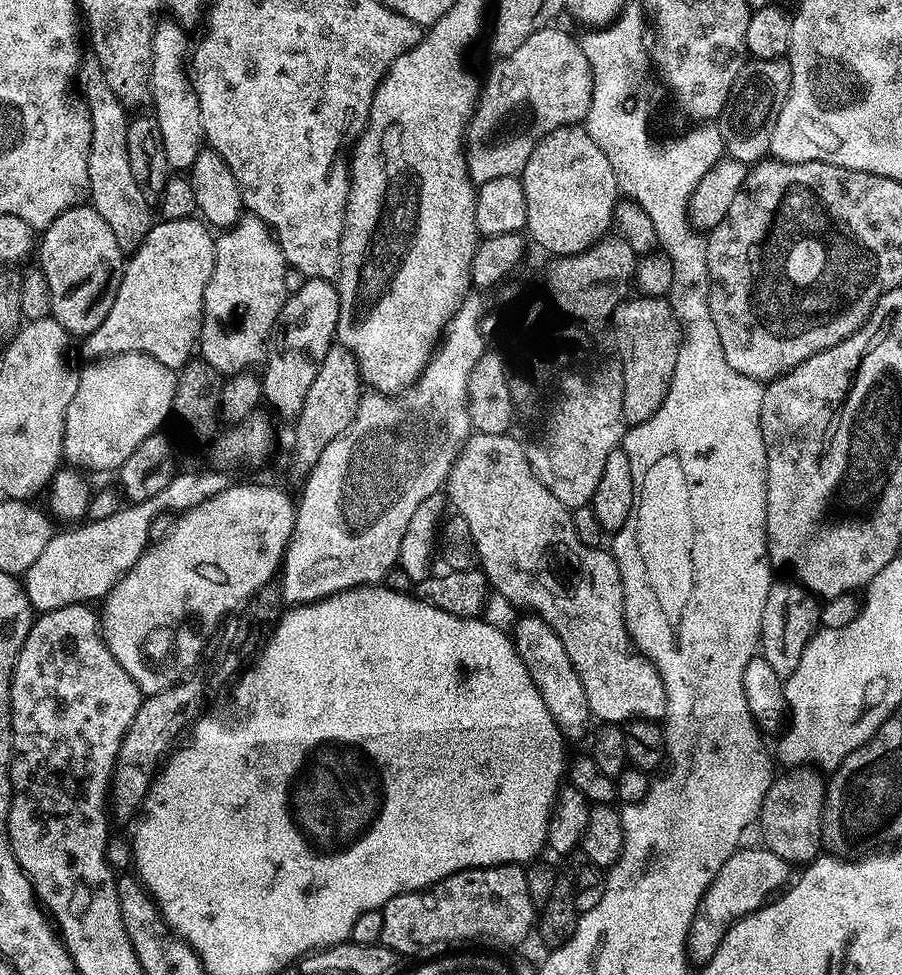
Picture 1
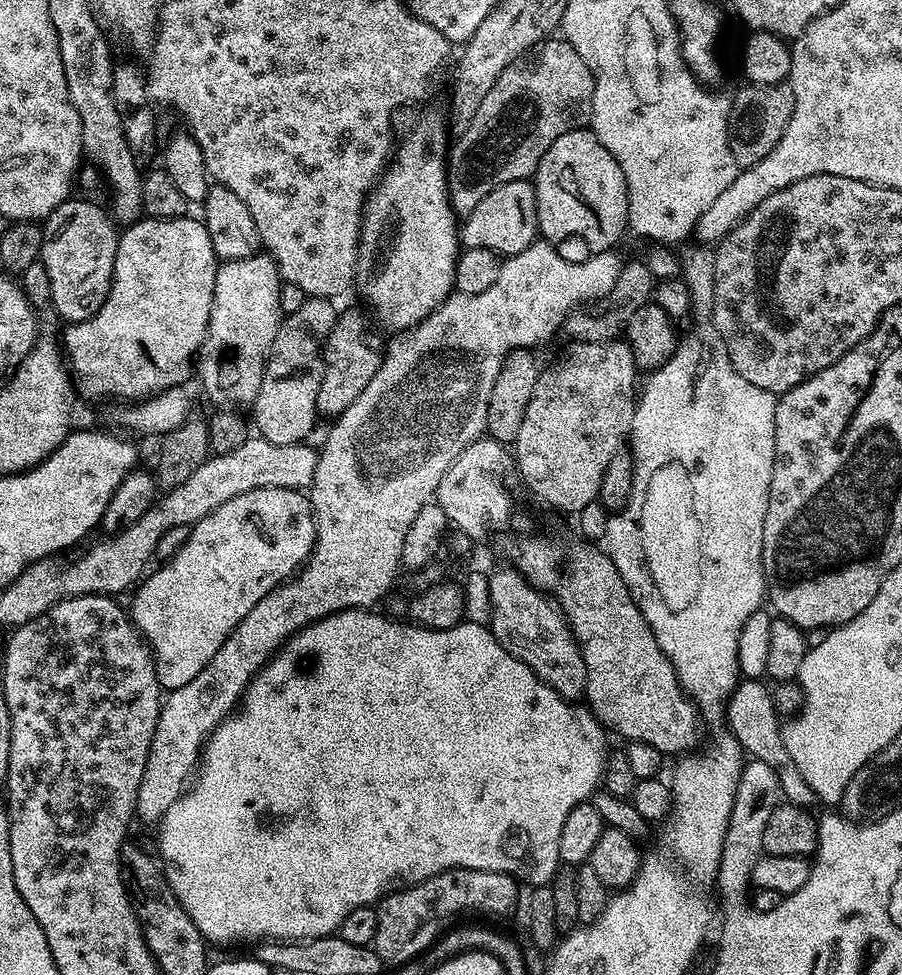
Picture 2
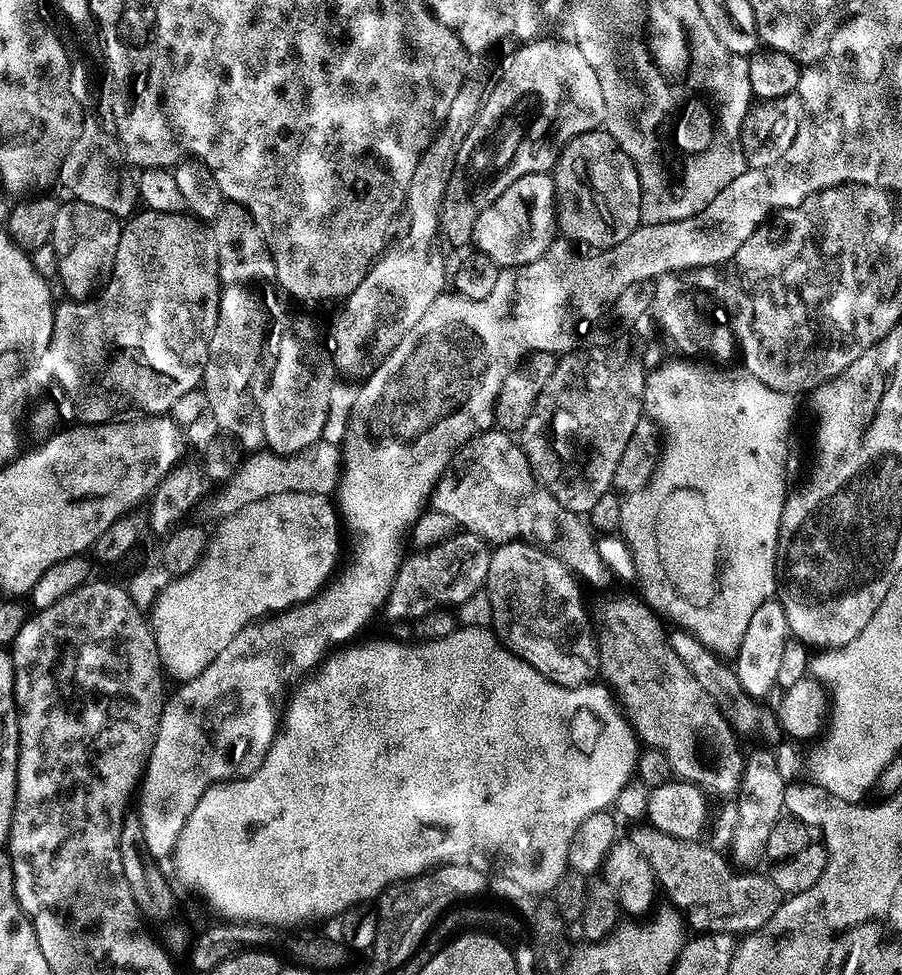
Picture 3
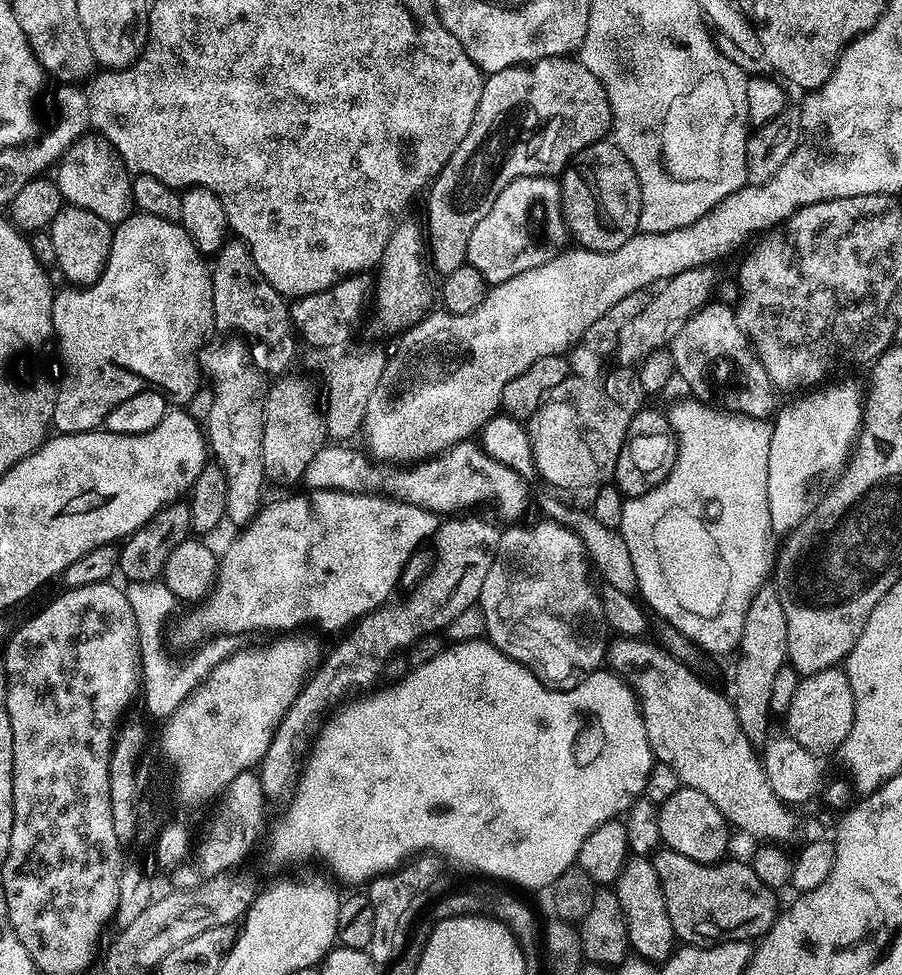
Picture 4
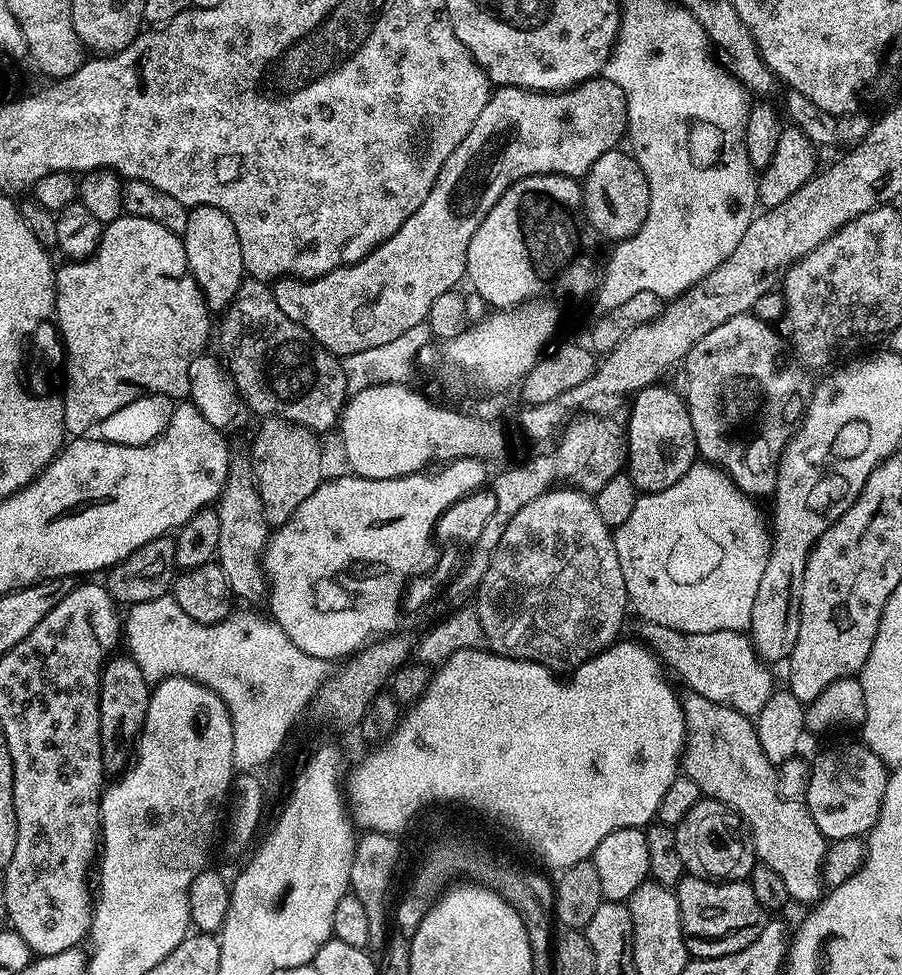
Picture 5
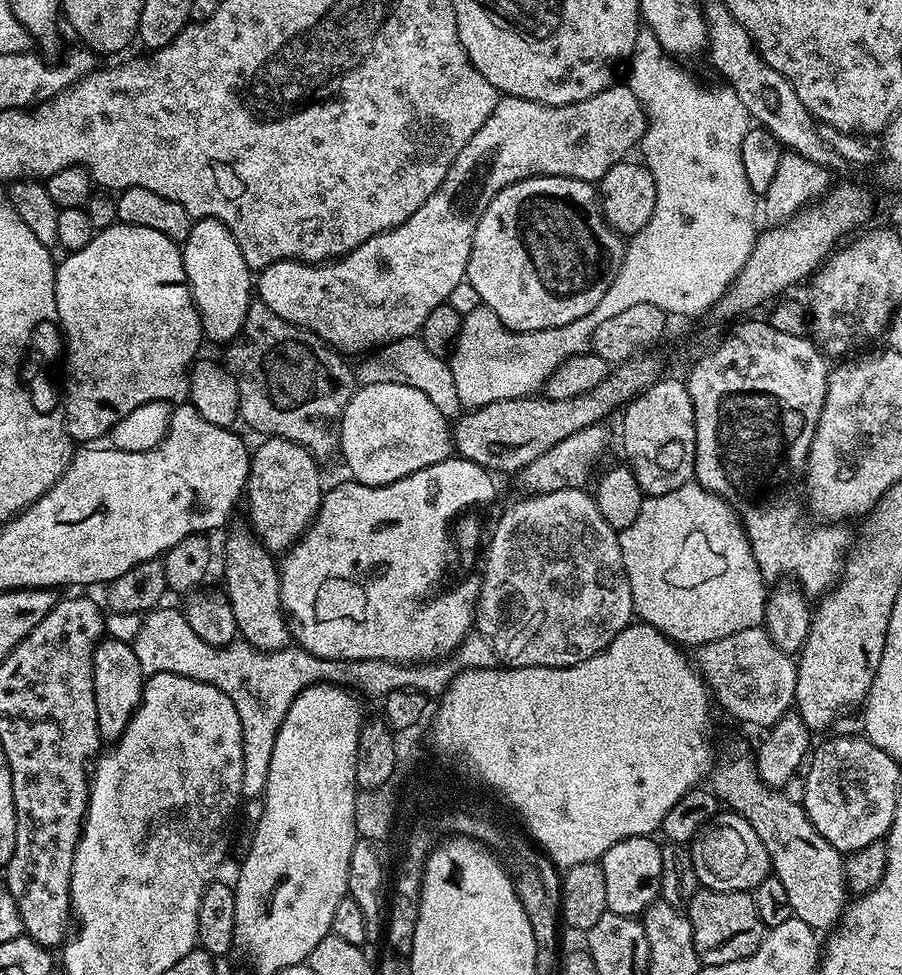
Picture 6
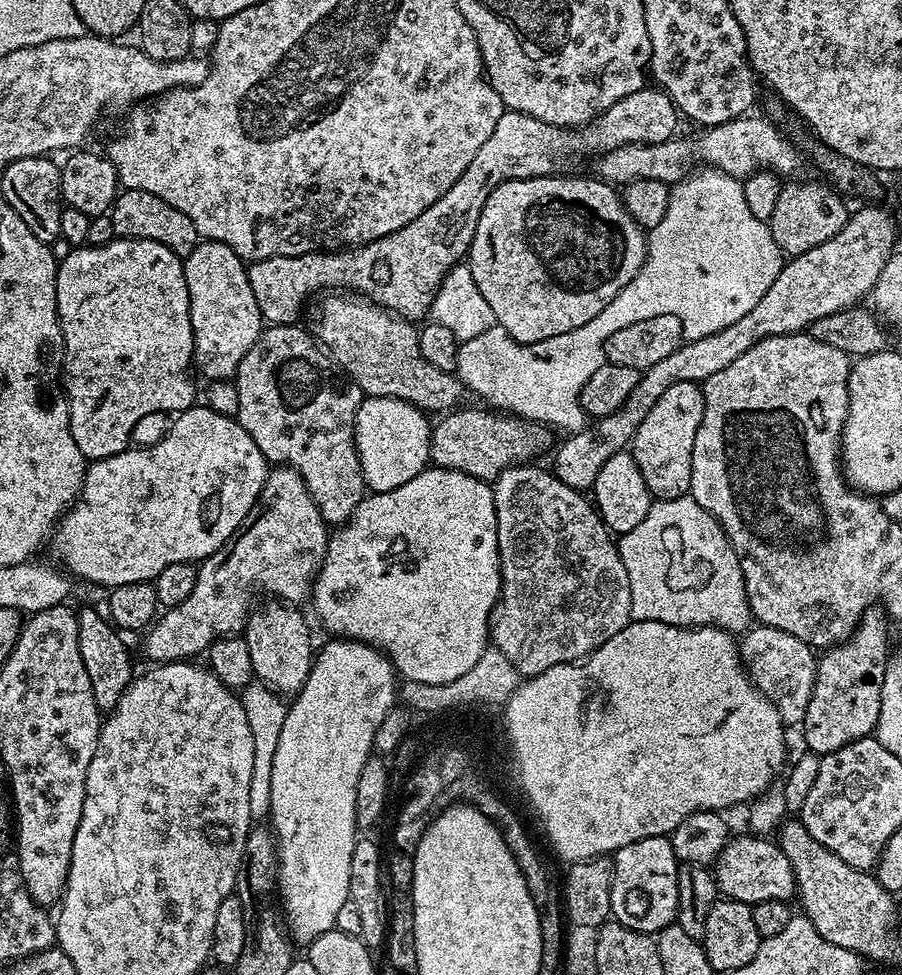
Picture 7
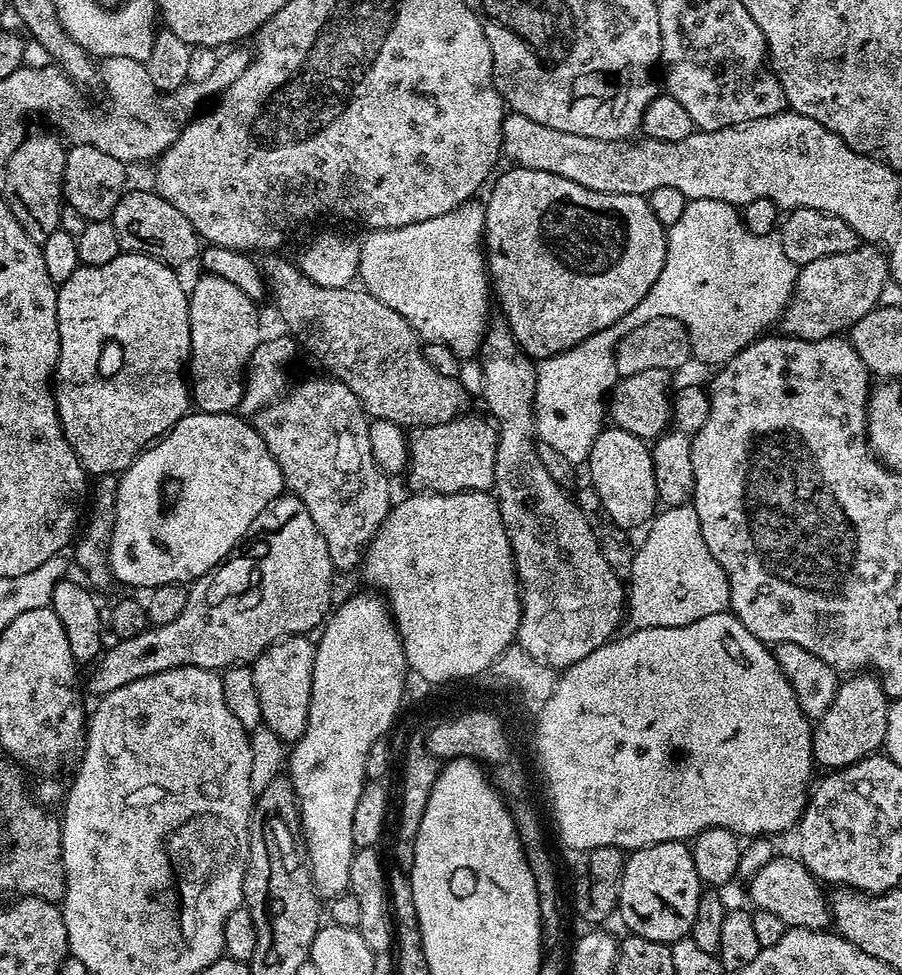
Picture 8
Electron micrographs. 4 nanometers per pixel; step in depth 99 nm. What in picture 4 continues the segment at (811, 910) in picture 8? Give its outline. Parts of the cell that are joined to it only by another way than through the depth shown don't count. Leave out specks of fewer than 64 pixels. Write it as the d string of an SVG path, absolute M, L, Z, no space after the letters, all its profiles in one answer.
M681 786L664 804L659 805L658 826L663 847L686 854L686 858L694 858L694 862L719 864L727 857L724 855L728 852L728 820L722 810L718 810L718 806L714 806L714 802L698 790Z

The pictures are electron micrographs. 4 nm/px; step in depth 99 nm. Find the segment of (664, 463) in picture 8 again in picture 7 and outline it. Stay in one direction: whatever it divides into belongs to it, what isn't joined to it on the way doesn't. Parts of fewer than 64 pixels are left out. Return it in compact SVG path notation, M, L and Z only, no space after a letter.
M674 382L674 386L670 386L666 394L662 394L662 398L658 398L658 402L650 406L646 418L642 418L632 439L630 451L634 462L638 462L638 470L642 470L642 479L646 481L650 494L656 500L669 500L691 493L690 470L694 438L698 434L703 413L703 387L694 382Z

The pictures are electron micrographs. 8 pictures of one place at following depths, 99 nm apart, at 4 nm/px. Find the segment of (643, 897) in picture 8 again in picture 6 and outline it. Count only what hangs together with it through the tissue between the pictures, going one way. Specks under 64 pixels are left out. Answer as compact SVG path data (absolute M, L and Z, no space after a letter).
M635 836L622 842L614 842L598 863L606 877L606 902L608 911L623 916L643 917L649 905L660 896L662 878L662 850L652 836Z

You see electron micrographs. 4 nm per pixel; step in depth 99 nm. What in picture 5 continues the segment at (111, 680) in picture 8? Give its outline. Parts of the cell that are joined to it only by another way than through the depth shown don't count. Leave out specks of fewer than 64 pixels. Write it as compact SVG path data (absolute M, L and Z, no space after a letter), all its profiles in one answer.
M264 418L259 423L260 429L252 440L250 459L268 523L279 526L287 522L290 514L294 514L294 510L298 510L298 506L302 506L302 502L306 502L306 498L310 498L325 479L324 456L320 453L321 437L289 420Z

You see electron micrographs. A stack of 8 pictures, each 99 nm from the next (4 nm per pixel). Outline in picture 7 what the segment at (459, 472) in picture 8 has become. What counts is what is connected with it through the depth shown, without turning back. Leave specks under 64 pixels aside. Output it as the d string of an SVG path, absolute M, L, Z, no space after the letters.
M484 406L464 407L457 407L441 415L437 419L441 420L431 425L429 454L435 467L453 468L479 480L492 482L508 468L535 461L535 456L540 456L548 447L553 447L554 432L547 424L535 424L521 416L489 410Z

